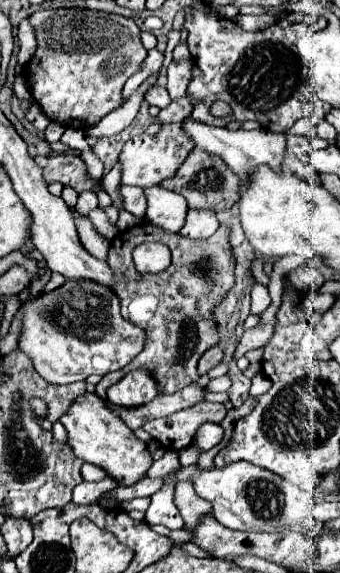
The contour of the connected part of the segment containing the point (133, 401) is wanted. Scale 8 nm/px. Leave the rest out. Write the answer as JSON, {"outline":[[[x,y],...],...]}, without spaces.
{"outline":[[[138,367],[136,371],[130,371],[128,375],[124,375],[106,393],[108,393],[108,401],[114,405],[136,407],[156,397],[158,383],[152,379],[152,375],[148,375],[148,371],[144,371],[144,367]]]}

